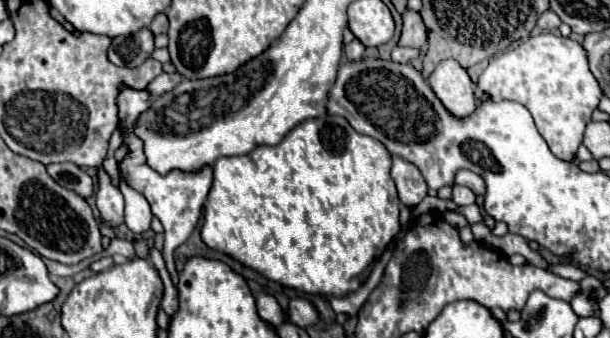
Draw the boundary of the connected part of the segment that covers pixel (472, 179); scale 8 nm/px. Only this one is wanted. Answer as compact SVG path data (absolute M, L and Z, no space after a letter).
M458 170L454 176L454 184L470 188L474 194L484 194L484 180L470 170Z

